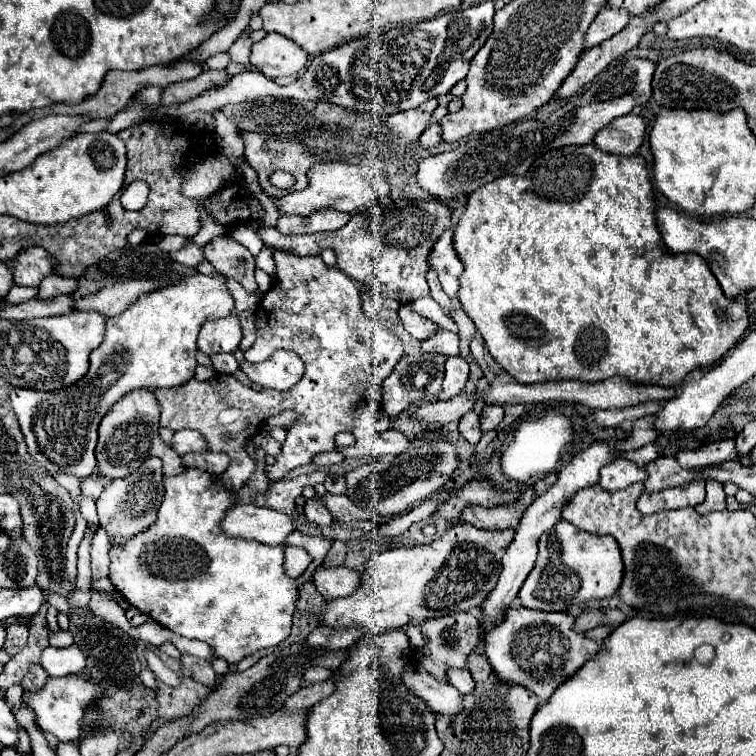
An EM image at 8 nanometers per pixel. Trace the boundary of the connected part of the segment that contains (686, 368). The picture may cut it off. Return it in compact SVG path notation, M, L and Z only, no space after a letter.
M570 145L564 149L548 151L542 159L532 165L528 175L500 177L468 197L466 211L462 213L458 225L454 227L454 251L464 265L464 277L460 281L458 301L464 313L474 321L476 329L482 333L488 353L498 361L502 369L518 383L542 383L558 379L578 379L578 381L604 381L608 377L628 377L634 383L652 383L660 387L680 387L684 377L696 367L710 367L720 361L720 357L738 343L750 325L746 311L746 297L728 299L724 297L716 277L708 269L706 261L694 253L674 255L664 249L660 233L656 227L656 203L652 185L648 179L646 159L640 155L632 157L612 157L612 153L600 153L596 145Z

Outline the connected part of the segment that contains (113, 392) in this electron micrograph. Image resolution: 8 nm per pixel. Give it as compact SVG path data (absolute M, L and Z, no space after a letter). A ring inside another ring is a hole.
M186 275L174 285L166 285L162 289L142 293L128 309L112 319L106 321L106 333L104 341L98 349L90 355L90 371L80 383L76 383L72 389L60 389L56 393L40 393L32 389L12 389L10 391L10 403L16 413L16 419L20 423L20 429L24 433L28 453L48 471L62 471L76 477L90 477L96 471L96 441L98 441L98 425L102 417L108 413L108 409L122 399L128 391L138 387L158 389L158 387L178 387L188 383L194 377L196 369L196 337L200 327L206 321L228 317L234 309L234 299L226 287L224 275ZM76 447L94 447L90 451L76 451Z

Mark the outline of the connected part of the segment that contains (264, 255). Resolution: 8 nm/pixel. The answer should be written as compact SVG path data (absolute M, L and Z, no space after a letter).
M262 247L260 255L256 257L256 267L258 267L258 269L264 269L264 271L272 277L272 281L274 281L274 259L272 259L272 249Z

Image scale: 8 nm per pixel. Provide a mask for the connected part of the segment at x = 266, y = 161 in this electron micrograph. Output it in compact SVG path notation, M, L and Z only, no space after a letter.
M242 133L244 137L244 143L246 143L246 159L250 161L250 165L258 171L258 177L260 177L260 187L268 193L268 195L274 195L274 193L288 193L288 189L278 189L270 183L270 175L274 171L288 171L290 175L294 175L296 183L290 187L290 191L300 191L306 187L306 171L312 167L312 163L318 163L322 159L306 153L304 145L300 143L300 139L292 139L292 141L282 141L282 139L266 139L258 133Z

